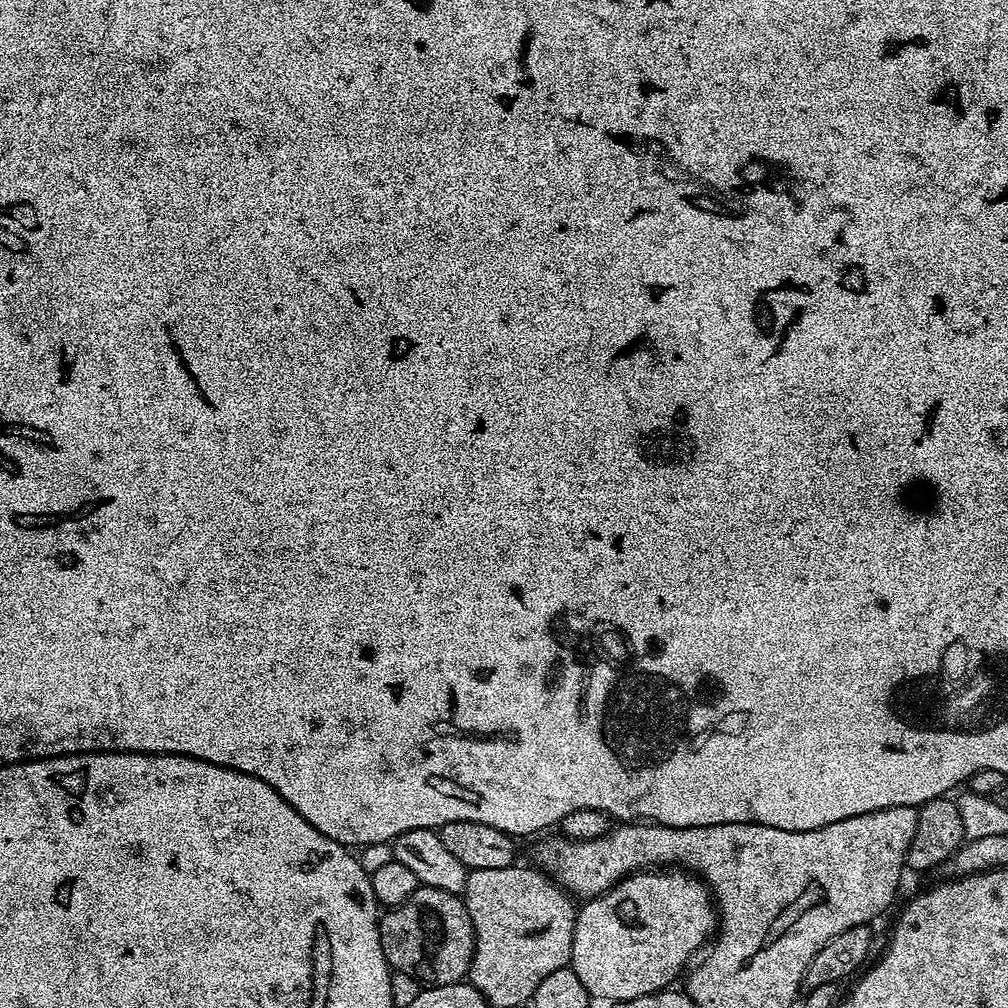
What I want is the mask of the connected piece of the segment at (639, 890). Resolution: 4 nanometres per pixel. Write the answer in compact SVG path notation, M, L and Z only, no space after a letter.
M684 870L633 872L607 892L585 899L579 905L574 922L570 967L574 974L578 974L582 986L586 986L589 997L596 999L597 996L598 999L609 1002L642 998L646 994L662 992L675 985L672 983L675 982L676 975L680 971L683 973L693 963L692 955L713 939L717 928L718 909L714 897L699 875L689 874Z

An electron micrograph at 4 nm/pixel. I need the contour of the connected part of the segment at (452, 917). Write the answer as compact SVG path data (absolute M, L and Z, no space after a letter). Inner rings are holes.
M418 887L406 902L380 917L380 941L389 968L437 988L461 983L468 975L476 939L463 899L455 892Z

